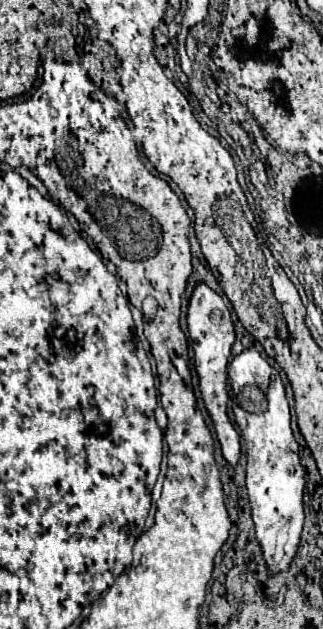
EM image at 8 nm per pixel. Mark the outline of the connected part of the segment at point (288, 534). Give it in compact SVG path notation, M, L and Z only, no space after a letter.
M254 347L244 349L240 355L232 359L228 375L232 395L240 395L244 387L252 385L262 389L268 401L268 407L262 413L234 409L234 419L242 431L248 449L246 487L252 505L252 519L256 525L256 539L260 541L268 573L278 573L282 569L288 569L290 561L294 559L305 521L302 493L306 487L306 471L300 465L300 447L290 429L290 407L286 401L280 373L274 367L270 367L268 361Z

